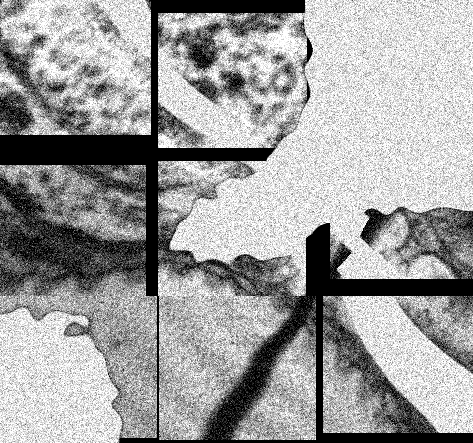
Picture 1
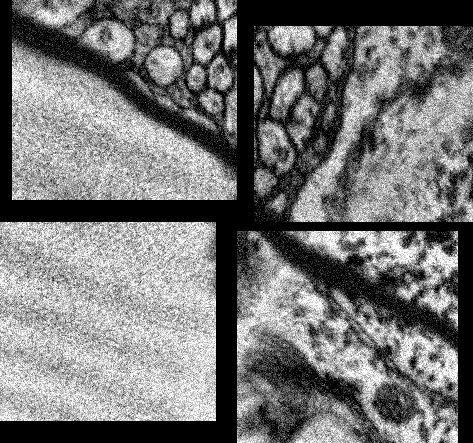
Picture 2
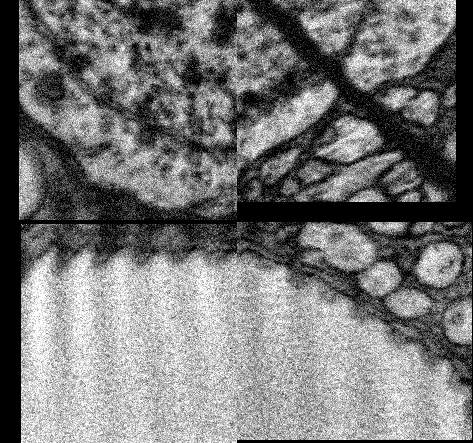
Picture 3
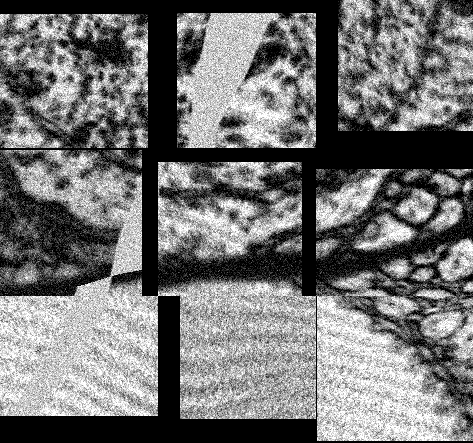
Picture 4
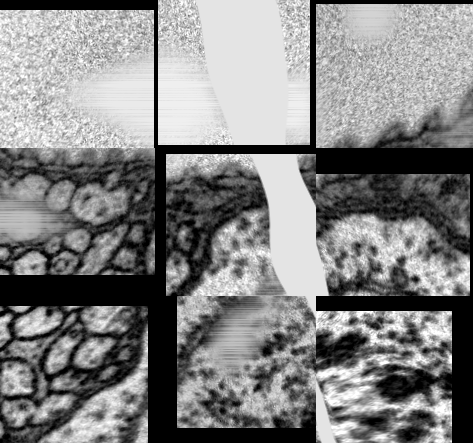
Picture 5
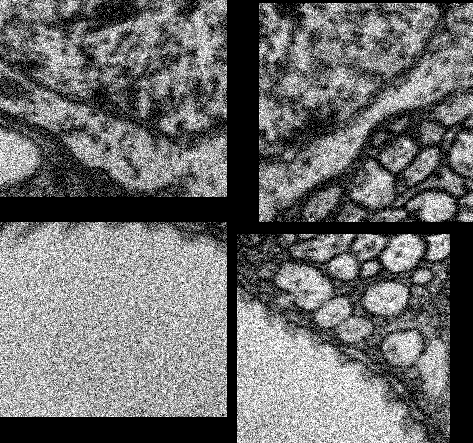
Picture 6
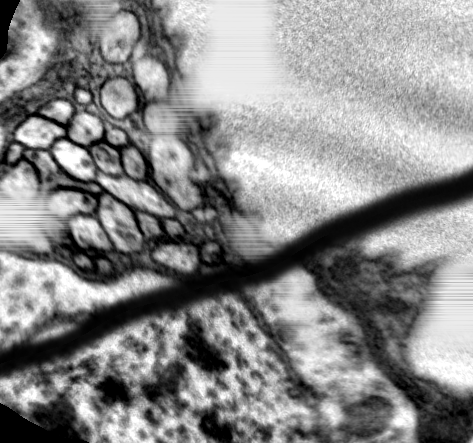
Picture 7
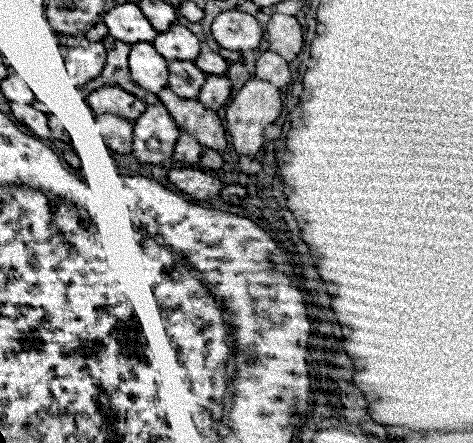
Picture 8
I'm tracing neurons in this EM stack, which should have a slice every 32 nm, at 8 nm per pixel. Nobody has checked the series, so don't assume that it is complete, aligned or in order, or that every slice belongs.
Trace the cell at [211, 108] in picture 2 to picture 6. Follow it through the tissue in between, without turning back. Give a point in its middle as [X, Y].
[345, 268]

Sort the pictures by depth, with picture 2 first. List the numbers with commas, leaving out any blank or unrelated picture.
2, 1, 8, 7, 5, 3, 4, 6

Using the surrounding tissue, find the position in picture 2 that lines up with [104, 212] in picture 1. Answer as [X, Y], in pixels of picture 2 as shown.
[300, 319]

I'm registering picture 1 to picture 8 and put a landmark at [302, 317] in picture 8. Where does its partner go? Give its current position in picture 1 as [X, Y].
[117, 239]

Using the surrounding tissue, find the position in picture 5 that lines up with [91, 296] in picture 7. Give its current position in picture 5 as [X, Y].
[139, 379]

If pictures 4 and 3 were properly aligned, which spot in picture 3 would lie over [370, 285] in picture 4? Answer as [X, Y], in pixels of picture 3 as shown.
[376, 258]

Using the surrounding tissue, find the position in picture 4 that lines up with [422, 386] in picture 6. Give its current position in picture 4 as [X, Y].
[451, 352]

